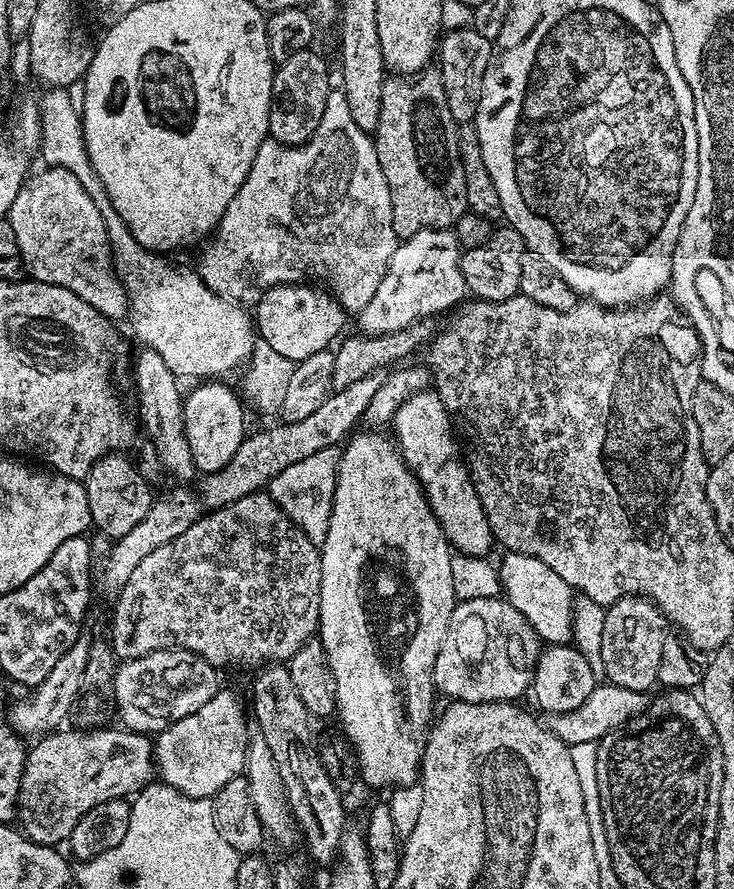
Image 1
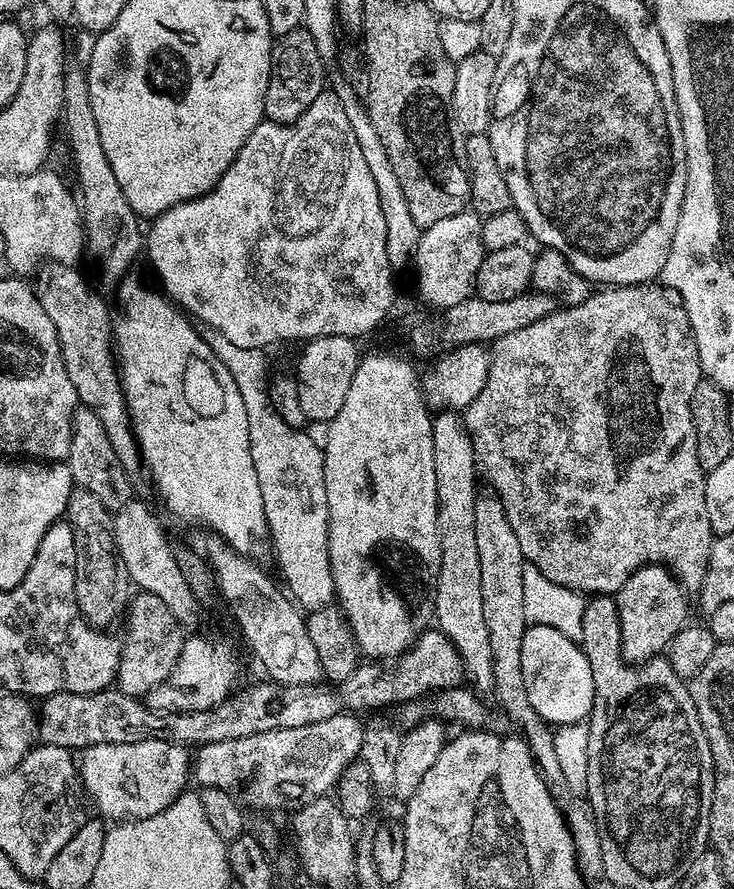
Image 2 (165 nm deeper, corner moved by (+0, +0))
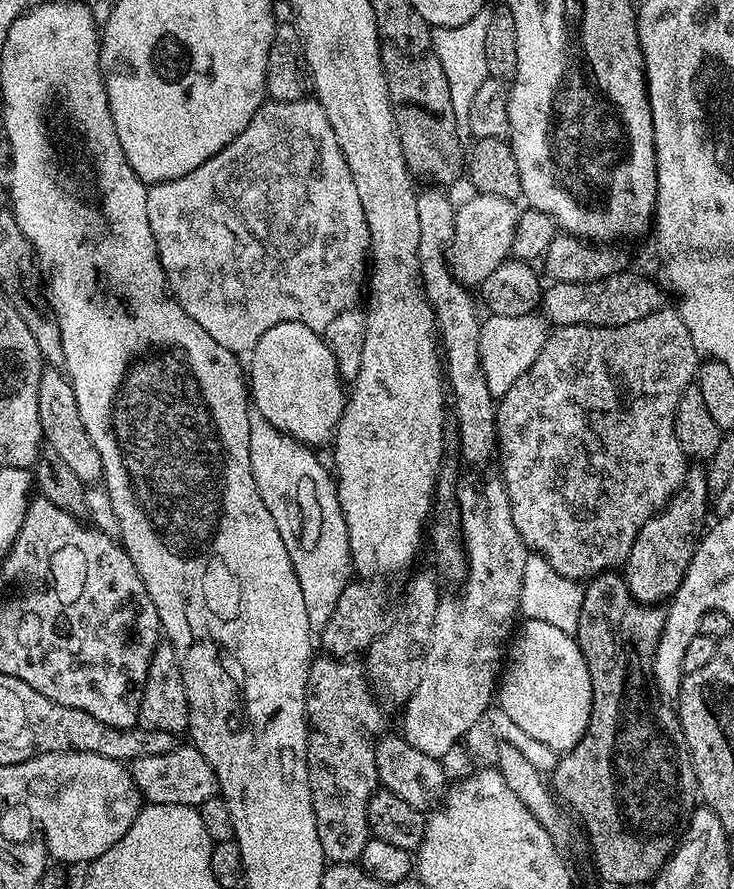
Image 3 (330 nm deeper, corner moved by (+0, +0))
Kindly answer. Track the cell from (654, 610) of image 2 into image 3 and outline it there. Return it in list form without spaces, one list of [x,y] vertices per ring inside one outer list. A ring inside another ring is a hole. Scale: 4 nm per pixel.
[[[689,467],[684,484],[672,499],[638,530],[628,559],[622,565],[624,581],[634,599],[656,606],[674,595],[692,561],[694,541],[705,531],[704,515],[708,508],[710,512],[710,489],[705,469]]]

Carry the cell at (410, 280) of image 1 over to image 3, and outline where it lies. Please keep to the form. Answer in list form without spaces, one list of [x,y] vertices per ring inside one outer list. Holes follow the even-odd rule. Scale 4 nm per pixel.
[[[472,194],[472,197],[456,208],[456,221],[454,222],[454,238],[450,249],[450,267],[455,279],[465,286],[479,286],[498,270],[498,266],[509,259],[514,242],[514,226],[518,215],[517,205],[506,198],[498,198],[498,194]]]

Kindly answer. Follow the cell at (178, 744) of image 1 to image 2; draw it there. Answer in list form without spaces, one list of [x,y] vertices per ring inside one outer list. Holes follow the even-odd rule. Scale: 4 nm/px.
[[[169,740],[99,744],[83,749],[78,771],[83,791],[92,795],[101,817],[109,816],[112,822],[123,822],[129,818],[141,820],[169,808],[189,787],[190,752],[185,745],[171,744]]]

